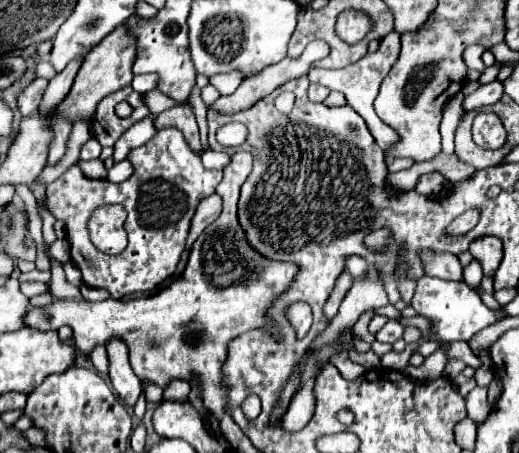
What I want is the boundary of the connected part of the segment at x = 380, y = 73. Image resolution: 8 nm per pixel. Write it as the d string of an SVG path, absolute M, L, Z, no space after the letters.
M393 30L393 32L389 32L389 34L381 40L379 50L377 50L375 54L367 54L367 56L363 56L359 62L355 62L355 64L351 64L351 66L347 66L347 68L341 68L341 70L311 68L309 74L307 74L307 78L309 78L311 82L321 84L321 86L327 86L329 90L339 90L339 92L343 92L345 98L347 98L347 102L349 102L349 106L353 106L353 108L365 118L365 122L367 122L367 126L369 126L373 138L377 140L377 144L379 144L381 148L385 148L385 146L397 142L397 134L393 134L393 130L389 130L389 126L385 126L385 122L379 120L379 116L377 116L375 110L373 110L373 100L375 100L375 90L379 90L379 84L381 84L383 78L389 74L391 66L397 62L399 48L401 48L401 44L399 44L399 34Z

